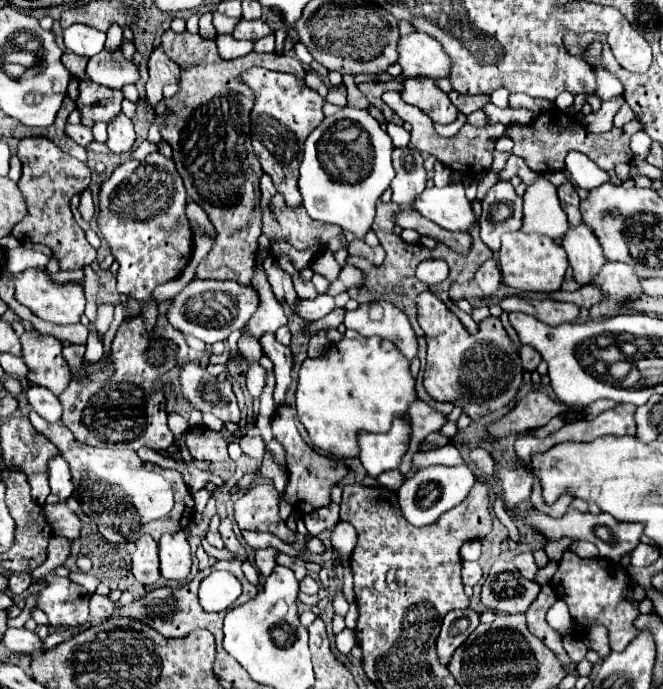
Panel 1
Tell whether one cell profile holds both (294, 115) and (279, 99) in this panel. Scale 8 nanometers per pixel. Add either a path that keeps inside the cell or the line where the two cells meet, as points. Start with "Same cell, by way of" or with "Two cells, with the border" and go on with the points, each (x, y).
Same cell, by way of (292, 103)

